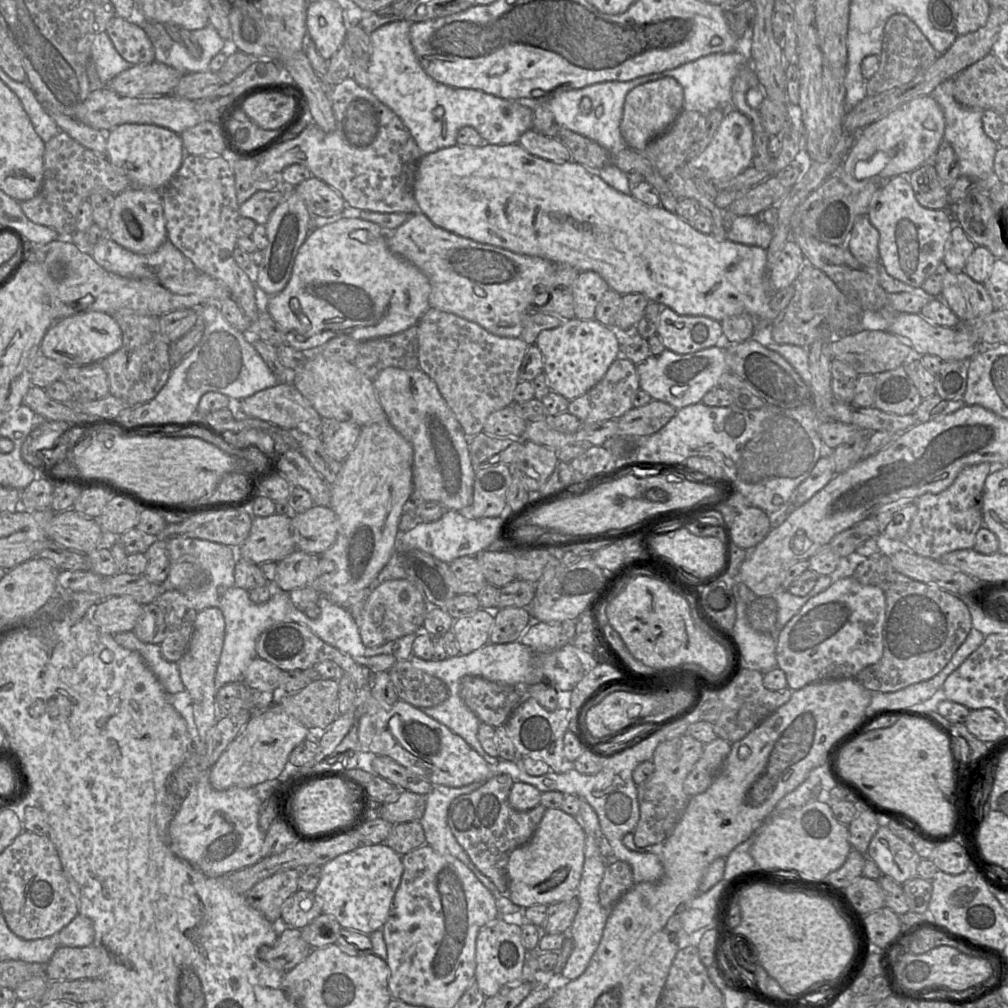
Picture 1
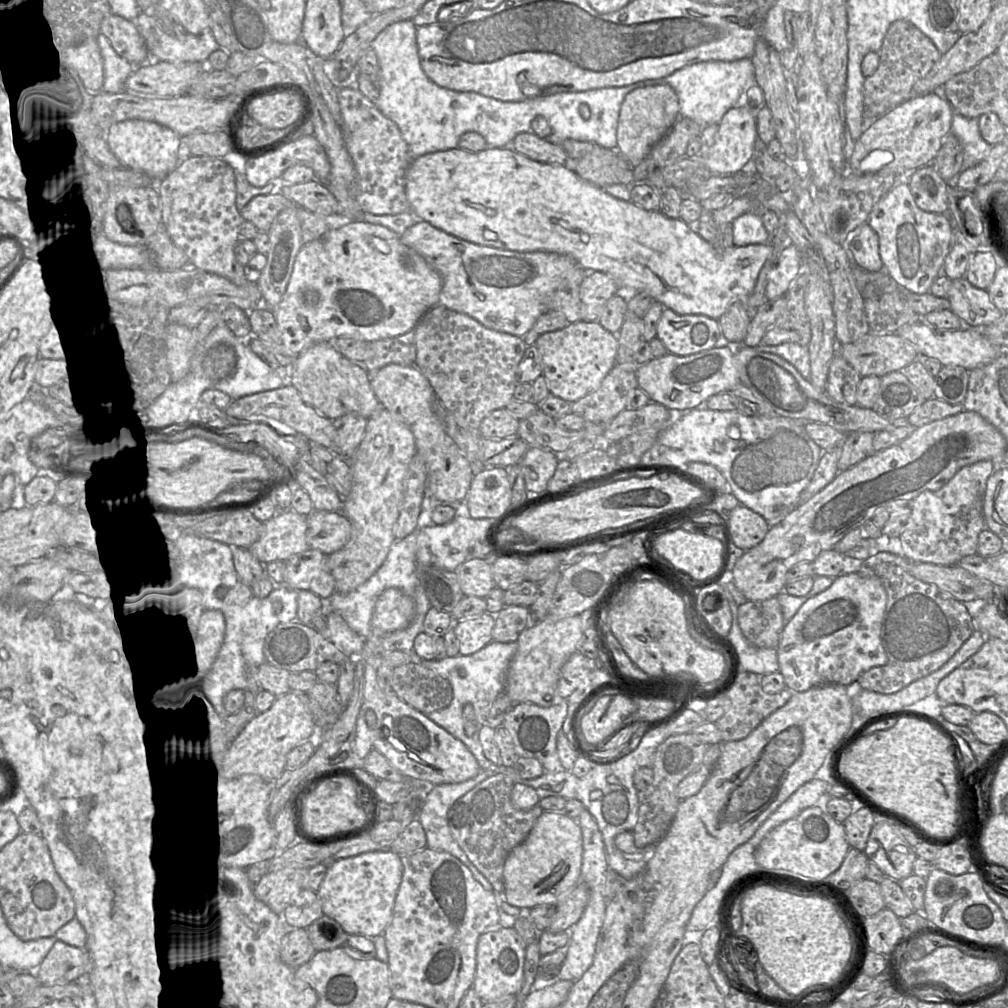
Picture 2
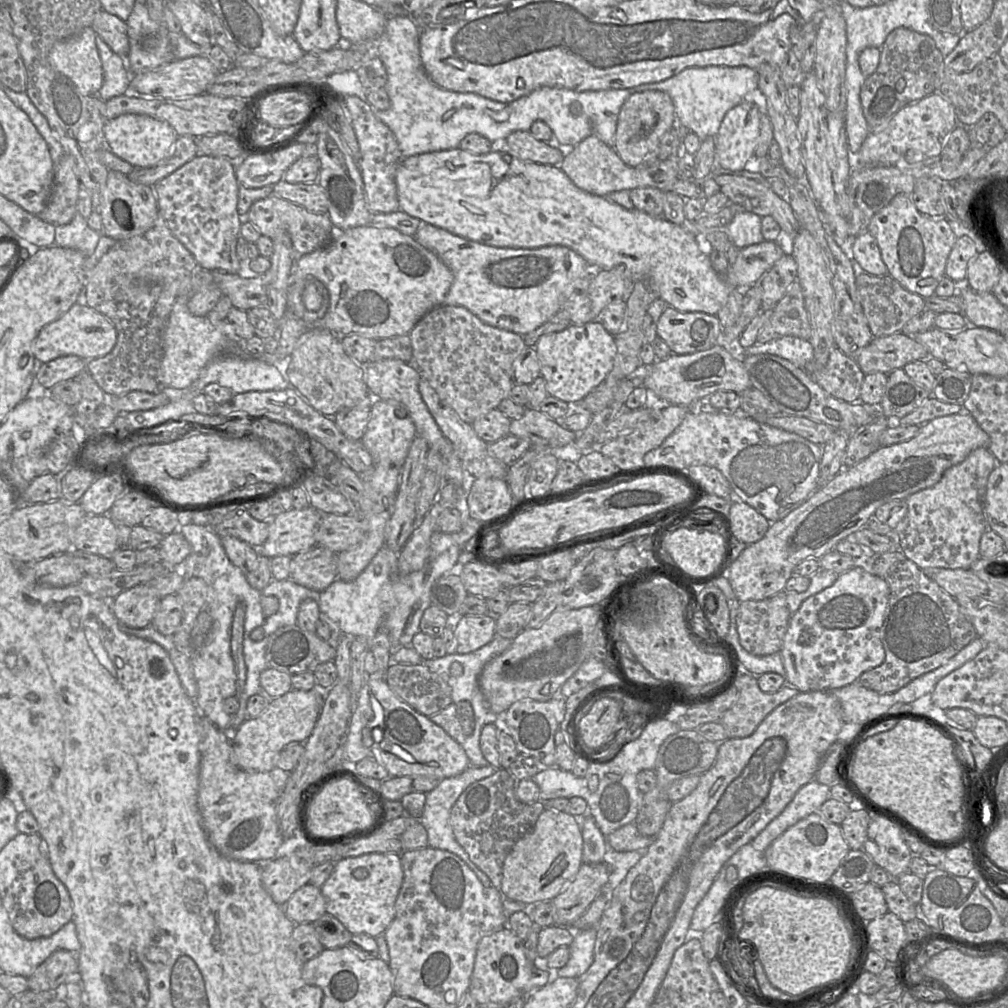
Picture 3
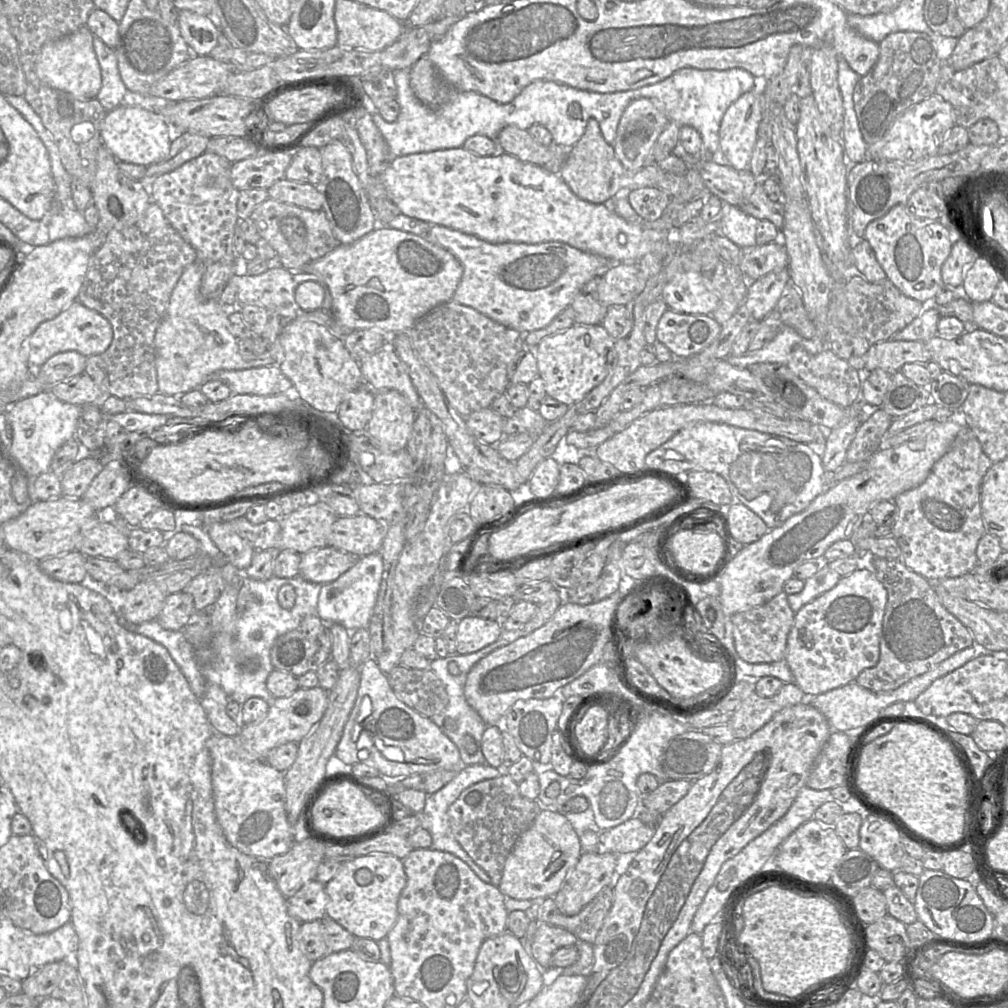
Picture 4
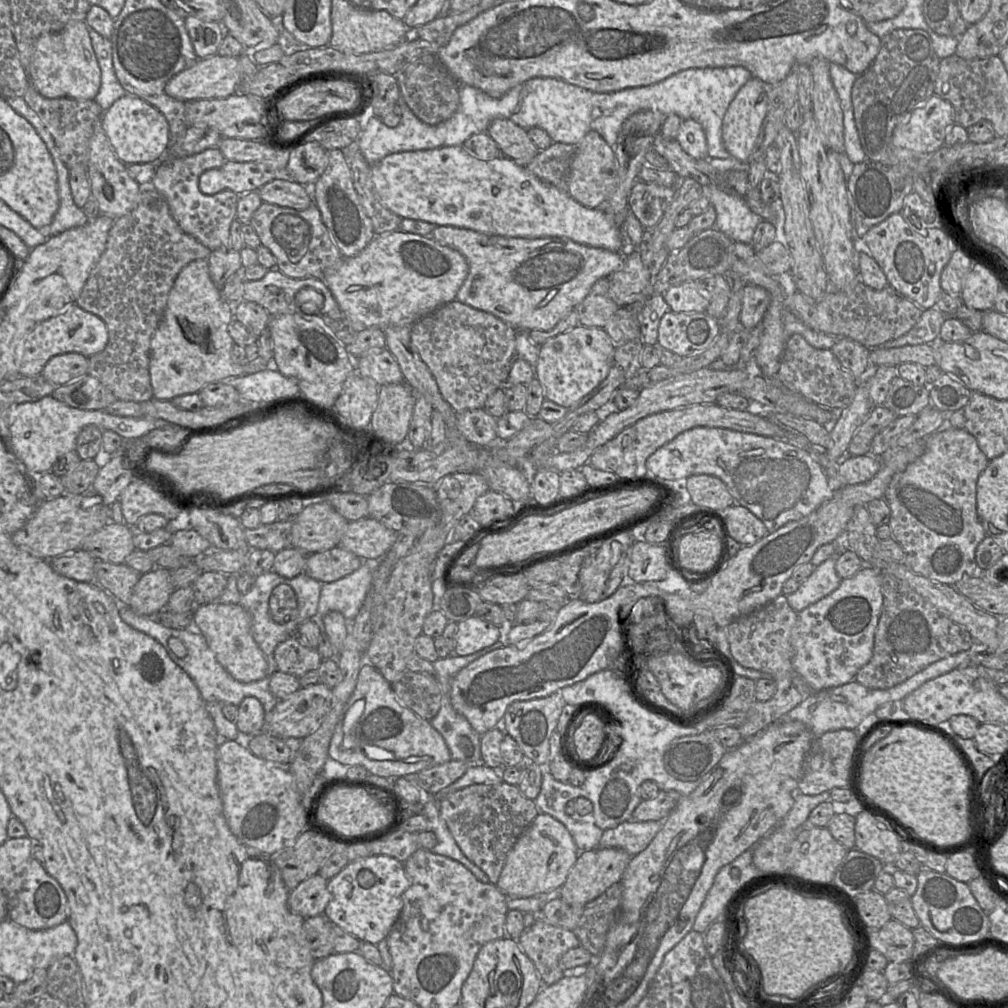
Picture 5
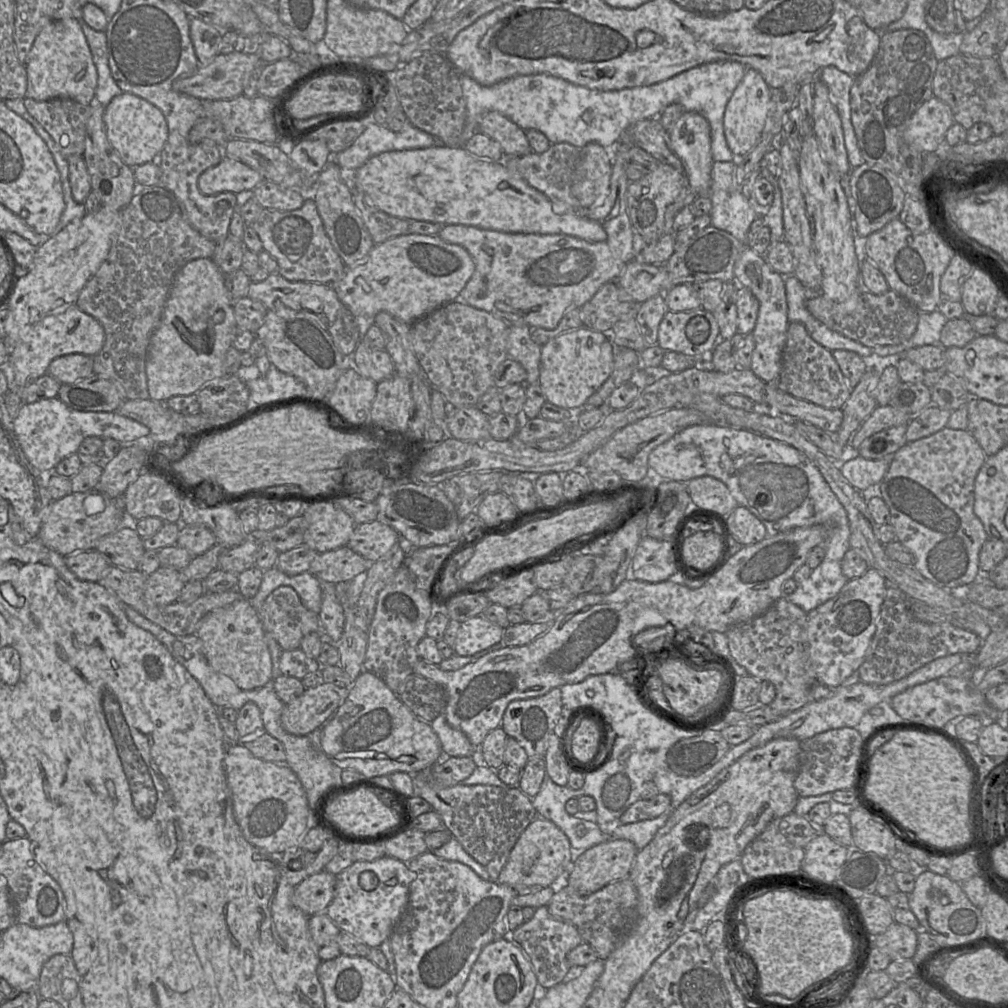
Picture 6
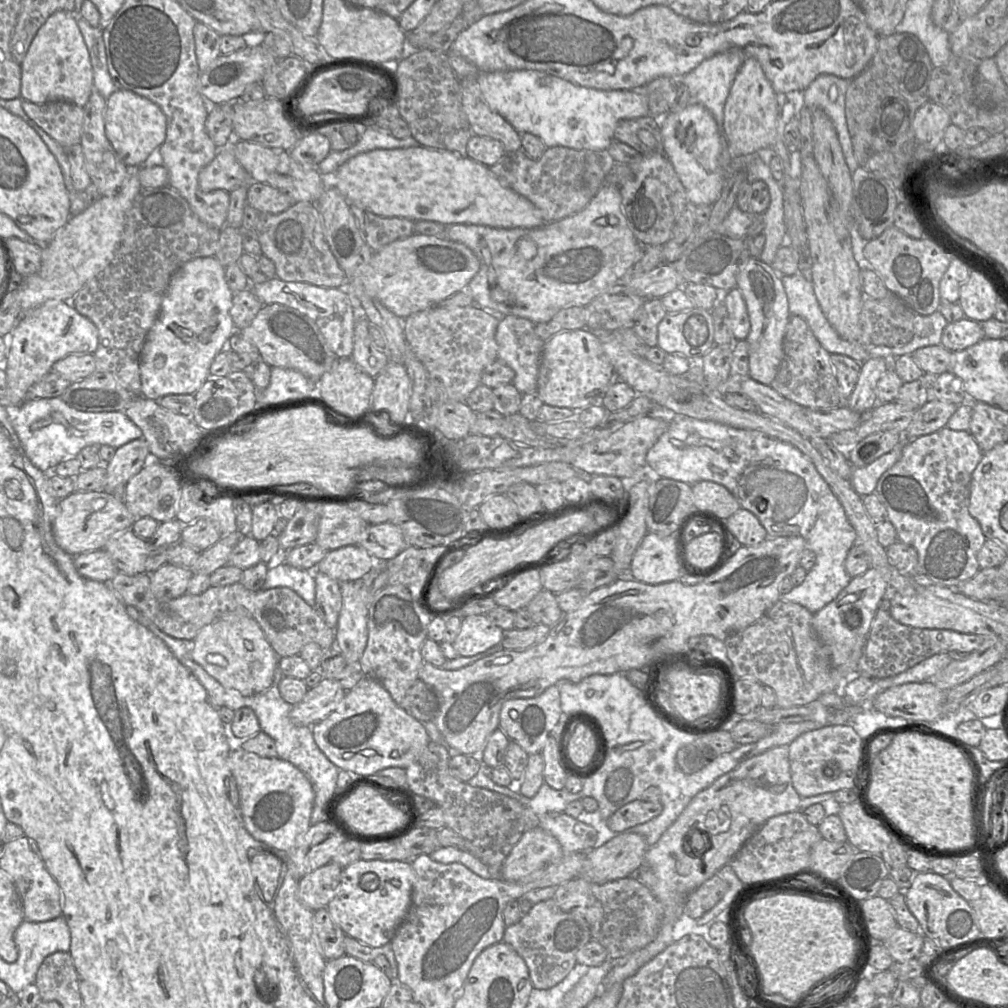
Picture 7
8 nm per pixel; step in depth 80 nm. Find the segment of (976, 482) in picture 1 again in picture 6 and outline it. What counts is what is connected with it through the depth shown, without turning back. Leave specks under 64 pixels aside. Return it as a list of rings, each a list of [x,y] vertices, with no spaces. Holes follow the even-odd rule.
[[[944,427],[899,448],[878,484],[878,494],[889,508],[889,524],[894,528],[895,539],[911,551],[914,568],[923,577],[945,589],[964,589],[980,577],[979,552],[988,536],[973,511],[974,482],[987,457],[968,430]]]

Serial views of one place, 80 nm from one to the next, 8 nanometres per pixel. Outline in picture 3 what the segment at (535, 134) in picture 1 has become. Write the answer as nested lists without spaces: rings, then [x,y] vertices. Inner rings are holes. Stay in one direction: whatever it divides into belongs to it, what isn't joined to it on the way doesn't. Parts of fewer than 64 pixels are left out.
[[[515,131],[502,144],[522,161],[559,166],[564,154],[550,144],[537,140],[529,131]]]

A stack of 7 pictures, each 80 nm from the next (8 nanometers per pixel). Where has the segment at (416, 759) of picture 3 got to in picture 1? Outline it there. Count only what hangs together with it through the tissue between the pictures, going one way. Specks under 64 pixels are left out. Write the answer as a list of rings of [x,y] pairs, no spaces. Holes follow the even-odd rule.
[[[371,687],[369,690],[359,690],[357,721],[361,752],[373,752],[375,755],[390,757],[411,772],[429,781],[433,786],[444,785],[457,788],[473,782],[486,781],[491,777],[490,764],[462,737],[428,716],[421,708],[417,708],[403,700],[396,701],[392,706],[382,706],[372,696]]]

